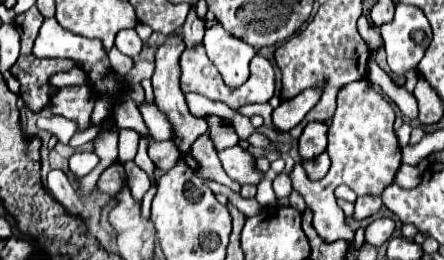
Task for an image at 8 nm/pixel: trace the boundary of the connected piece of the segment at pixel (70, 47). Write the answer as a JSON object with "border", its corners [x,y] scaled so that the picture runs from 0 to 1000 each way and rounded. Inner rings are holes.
{"border":[[[104,69],[95,108],[90,108],[90,131],[77,162],[77,192],[72,192],[86,223],[158,223],[167,231],[198,292],[198,323],[203,338],[221,362],[221,369],[248,369],[252,377],[252,400],[261,400],[288,346],[288,331],[279,323],[279,292],[261,285],[248,254],[248,231],[243,231],[243,200],[234,192],[234,169],[230,154],[221,146],[189,146],[189,138],[176,138],[176,131],[162,131],[158,115],[144,115],[126,69]]]}

